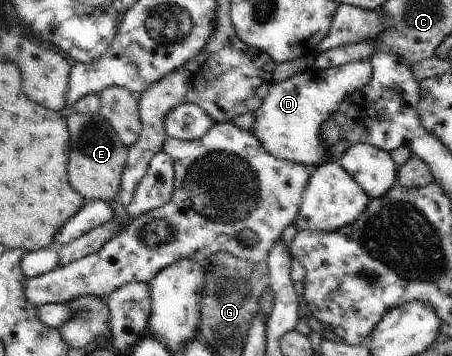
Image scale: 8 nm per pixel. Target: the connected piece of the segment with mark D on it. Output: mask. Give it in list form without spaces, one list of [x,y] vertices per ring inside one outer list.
[[[369,59],[351,61],[329,70],[309,67],[293,78],[272,85],[263,104],[254,112],[256,122],[251,131],[261,141],[263,148],[275,158],[317,168],[330,161],[330,146],[321,137],[323,122],[332,118],[344,98],[362,89],[372,79],[372,74]]]

